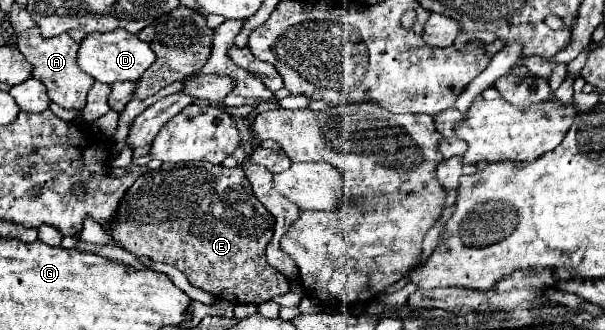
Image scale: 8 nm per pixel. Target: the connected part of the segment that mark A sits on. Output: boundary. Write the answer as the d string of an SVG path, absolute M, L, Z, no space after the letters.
M39 27L27 29L17 35L17 47L23 53L23 57L33 65L33 77L45 81L51 101L65 107L65 109L71 109L71 107L83 109L87 91L95 83L95 81L91 81L91 77L87 77L87 73L83 73L79 69L75 45L79 45L79 43L75 43L67 33L61 33L51 39L43 39Z

